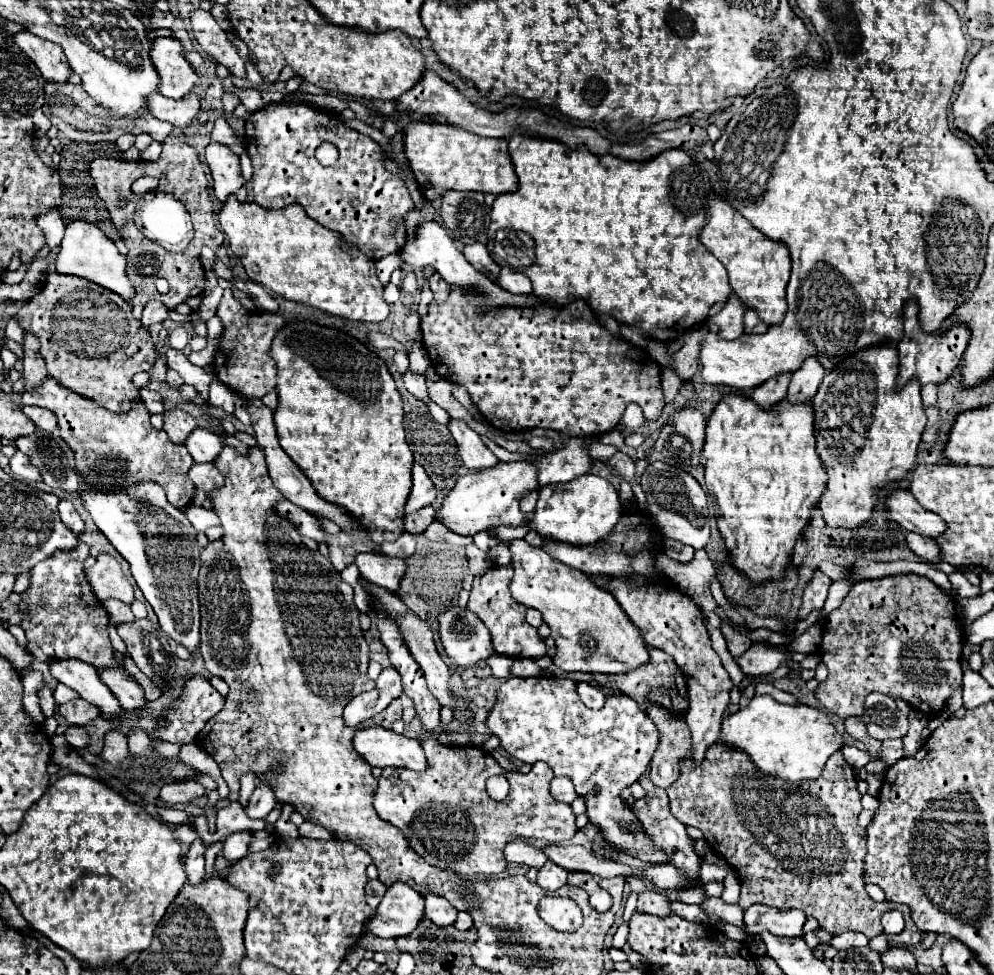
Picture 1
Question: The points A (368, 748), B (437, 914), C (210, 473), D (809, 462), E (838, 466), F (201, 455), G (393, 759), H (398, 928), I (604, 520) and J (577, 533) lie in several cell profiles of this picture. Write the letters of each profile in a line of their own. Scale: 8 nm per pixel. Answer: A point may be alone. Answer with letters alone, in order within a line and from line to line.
A G
B
C
D
E
F
H
I J

